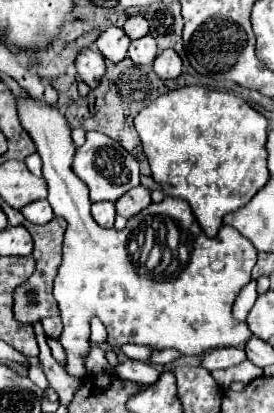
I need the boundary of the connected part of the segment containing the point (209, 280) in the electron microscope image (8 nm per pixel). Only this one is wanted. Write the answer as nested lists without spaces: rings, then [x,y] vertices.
[[[18,100],[18,114],[20,114],[20,122],[24,126],[24,130],[30,134],[30,138],[36,144],[38,154],[42,156],[44,162],[44,180],[48,182],[48,202],[54,210],[56,216],[62,216],[68,222],[68,230],[64,236],[64,258],[62,264],[58,268],[58,276],[54,280],[54,298],[58,302],[60,308],[60,316],[64,322],[64,332],[60,336],[60,342],[66,350],[66,358],[68,358],[68,368],[66,372],[72,376],[82,376],[85,374],[82,358],[90,350],[91,343],[88,342],[88,326],[90,320],[94,316],[98,316],[104,326],[108,328],[108,336],[110,336],[110,346],[120,350],[122,342],[126,344],[144,344],[144,346],[152,346],[156,350],[164,350],[164,348],[172,348],[178,350],[184,356],[200,356],[206,350],[212,350],[216,346],[240,346],[244,342],[248,342],[248,338],[252,338],[248,324],[238,322],[232,318],[232,304],[234,298],[238,296],[238,292],[252,280],[250,272],[256,264],[256,248],[252,246],[250,240],[246,240],[238,230],[230,228],[230,226],[222,226],[220,232],[214,238],[206,238],[198,226],[198,222],[192,216],[192,210],[188,206],[188,202],[180,200],[180,198],[170,198],[166,196],[160,204],[150,204],[148,208],[144,208],[138,216],[132,216],[128,220],[128,224],[134,224],[134,230],[138,226],[138,222],[152,222],[152,218],[156,216],[164,216],[170,218],[178,224],[178,230],[188,236],[192,240],[192,252],[190,252],[190,260],[188,264],[172,278],[168,280],[168,290],[172,292],[156,292],[156,282],[154,278],[148,278],[148,274],[140,274],[138,268],[132,268],[132,258],[128,252],[128,244],[132,238],[132,228],[126,226],[124,230],[114,230],[114,228],[100,228],[92,214],[90,214],[90,198],[88,198],[88,188],[86,184],[72,172],[72,158],[74,158],[74,144],[70,140],[70,128],[66,124],[66,118],[58,112],[56,106],[46,106],[42,102],[36,100]]]

